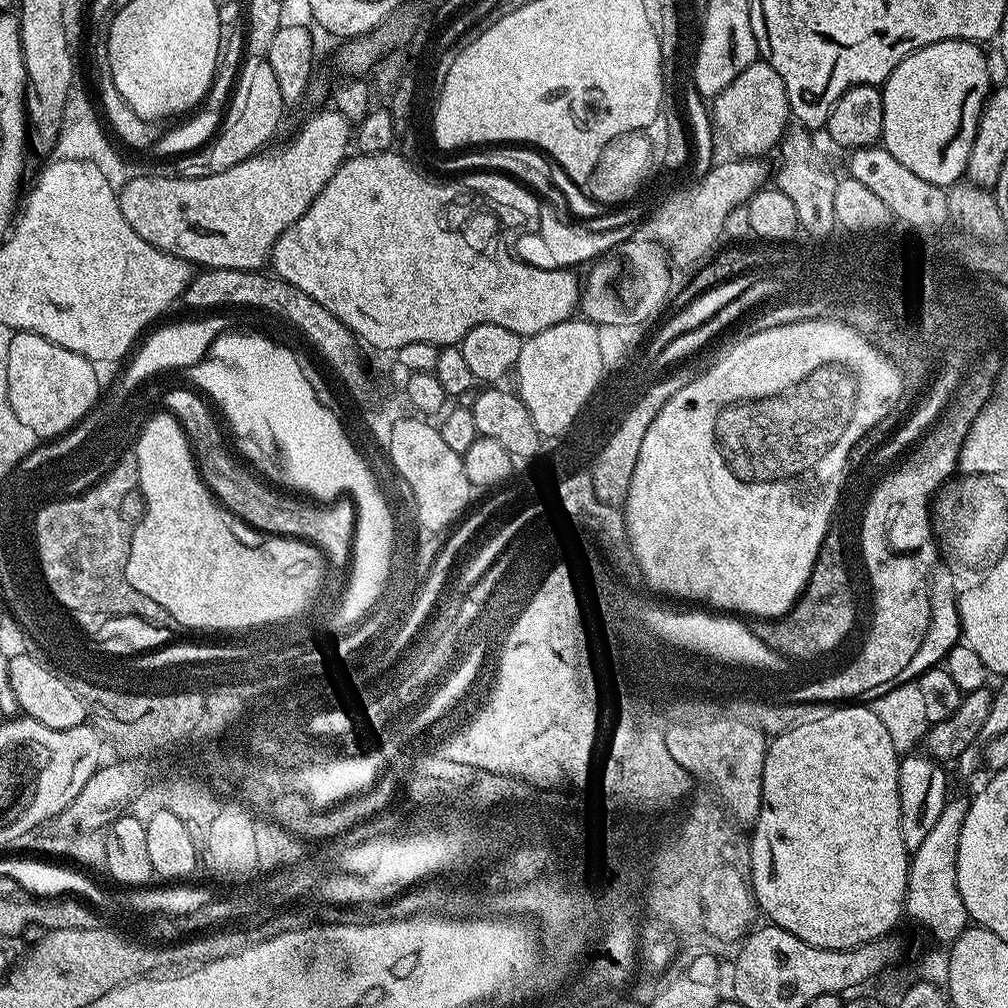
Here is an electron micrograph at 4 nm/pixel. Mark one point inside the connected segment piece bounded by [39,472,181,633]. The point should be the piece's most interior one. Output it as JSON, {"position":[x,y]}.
{"position":[85,541]}

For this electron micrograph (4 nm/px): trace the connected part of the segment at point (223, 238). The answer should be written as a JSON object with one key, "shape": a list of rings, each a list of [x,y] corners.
{"shape":[[[335,110],[316,112],[285,144],[277,148],[269,147],[238,162],[238,166],[230,166],[230,170],[222,170],[222,174],[210,174],[202,178],[179,174],[133,175],[118,192],[122,214],[146,242],[152,243],[160,251],[188,260],[193,266],[247,272],[263,269],[269,263],[274,242],[290,225],[298,222],[306,210],[310,210],[310,202],[314,202],[314,198],[322,194],[326,182],[334,178],[349,155],[348,144],[350,148],[353,136],[353,125],[342,113]]]}

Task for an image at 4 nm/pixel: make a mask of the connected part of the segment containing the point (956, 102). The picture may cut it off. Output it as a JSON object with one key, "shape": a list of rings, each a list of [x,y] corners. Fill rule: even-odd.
{"shape":[[[947,40],[922,46],[922,50],[907,56],[882,85],[882,147],[894,154],[894,158],[902,162],[906,170],[914,170],[918,178],[926,178],[926,182],[934,182],[945,190],[965,179],[970,146],[974,146],[980,115],[994,84],[988,60],[980,48],[983,47],[974,40]]]}

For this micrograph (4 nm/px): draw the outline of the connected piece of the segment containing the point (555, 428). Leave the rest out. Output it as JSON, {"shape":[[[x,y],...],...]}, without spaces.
{"shape":[[[573,318],[556,323],[534,336],[527,337],[520,346],[514,377],[518,380],[516,393],[527,408],[535,429],[541,437],[560,431],[575,417],[584,397],[592,390],[600,370],[600,354],[596,342],[596,325],[586,318]]]}

